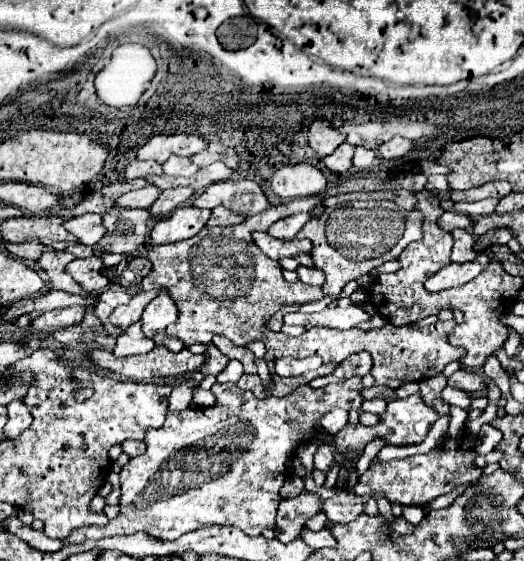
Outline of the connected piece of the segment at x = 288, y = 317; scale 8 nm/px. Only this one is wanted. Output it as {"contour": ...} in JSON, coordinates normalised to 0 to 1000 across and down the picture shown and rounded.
{"contour":[[[628,545],[613,556],[601,560],[544,560],[540,578],[571,578],[571,581],[624,581],[624,585],[674,585],[685,574],[700,574],[708,563],[697,560],[685,545],[666,545],[666,549],[647,549],[647,545]]]}

